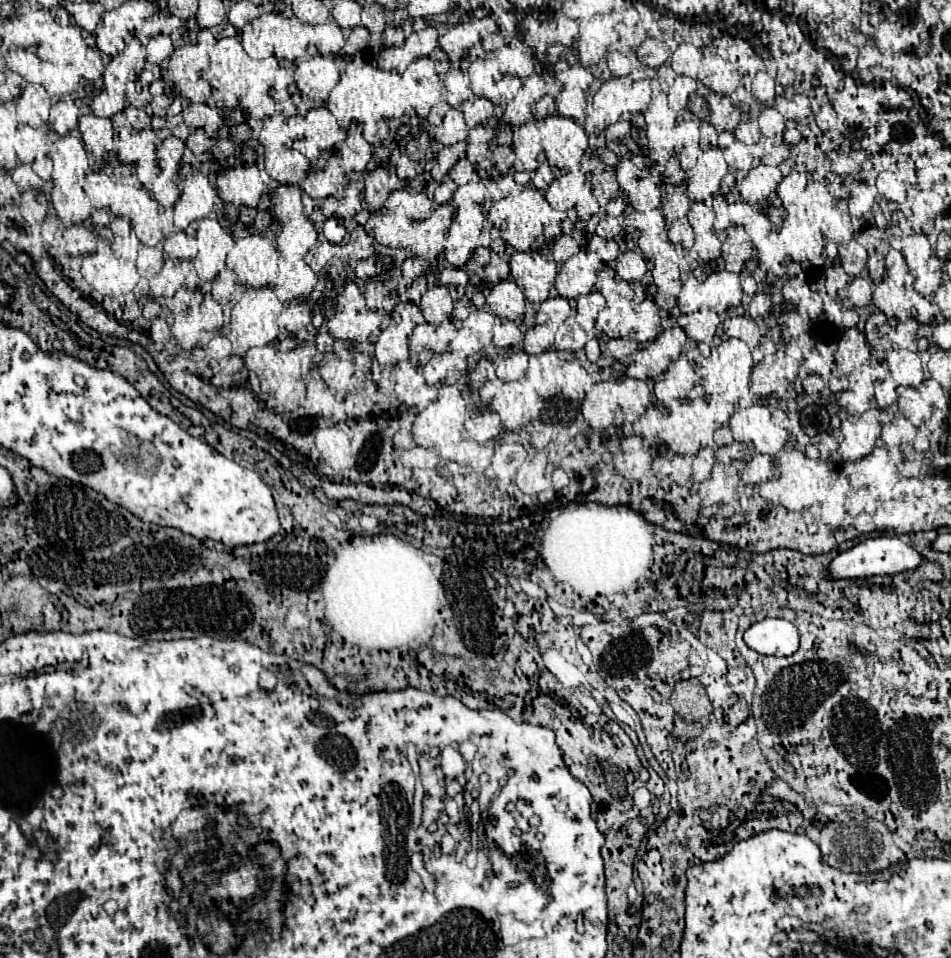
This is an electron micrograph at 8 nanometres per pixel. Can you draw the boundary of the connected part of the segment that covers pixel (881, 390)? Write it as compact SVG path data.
M891 380L877 382L874 386L874 393L877 406L880 409L887 410L896 403L899 394L897 393L896 384Z

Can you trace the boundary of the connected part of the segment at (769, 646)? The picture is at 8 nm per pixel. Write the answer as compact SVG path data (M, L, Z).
M765 618L745 632L745 644L765 656L791 656L799 648L799 632L787 620Z

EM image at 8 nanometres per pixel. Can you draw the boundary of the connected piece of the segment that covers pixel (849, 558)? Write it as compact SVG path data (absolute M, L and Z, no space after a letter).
M879 536L879 538L869 538L865 542L859 542L857 546L843 550L837 554L831 564L827 566L827 576L829 580L843 580L843 578L869 578L877 574L895 574L903 570L913 570L921 562L921 556L915 548L907 546L901 542L897 536Z

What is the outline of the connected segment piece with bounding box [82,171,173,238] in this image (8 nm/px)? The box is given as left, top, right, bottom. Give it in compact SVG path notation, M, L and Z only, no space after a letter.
M92 171L82 187L87 189L91 202L94 202L96 208L103 206L110 208L114 216L110 229L116 237L126 238L135 232L170 232L171 230L168 224L173 224L173 212L166 210L164 226L162 221L164 215L160 215L158 203L147 192L130 185L114 184L114 181L102 171Z

